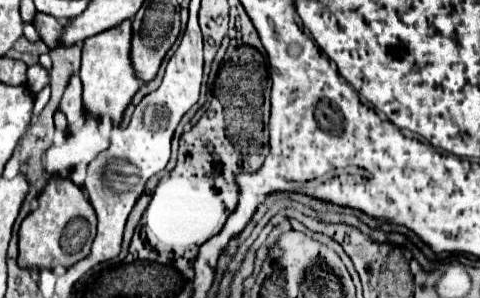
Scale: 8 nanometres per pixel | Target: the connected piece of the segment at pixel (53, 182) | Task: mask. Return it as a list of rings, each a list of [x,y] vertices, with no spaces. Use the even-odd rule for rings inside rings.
[[[50,178],[48,184],[42,190],[38,202],[40,202],[40,206],[34,212],[30,212],[20,226],[18,266],[28,268],[28,270],[32,270],[32,268],[54,270],[56,266],[72,266],[82,254],[86,256],[90,252],[90,244],[92,244],[94,234],[96,234],[96,214],[94,214],[92,204],[86,200],[84,190],[74,186],[74,182],[68,180],[68,178]],[[72,218],[84,218],[90,224],[90,236],[84,240],[80,252],[72,250],[70,254],[64,254],[64,250],[60,246],[60,240],[62,240],[62,232],[64,232],[66,224]]]

